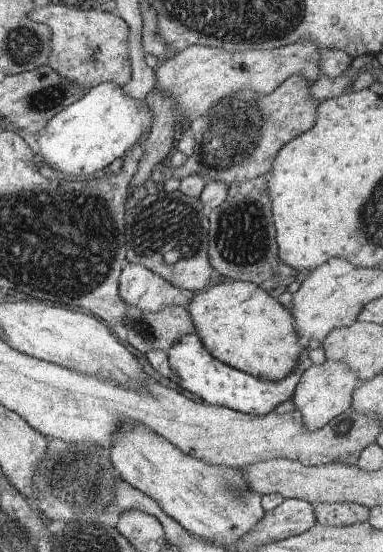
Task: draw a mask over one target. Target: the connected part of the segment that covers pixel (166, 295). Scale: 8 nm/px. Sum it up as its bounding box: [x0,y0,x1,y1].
[119,261,196,313]

